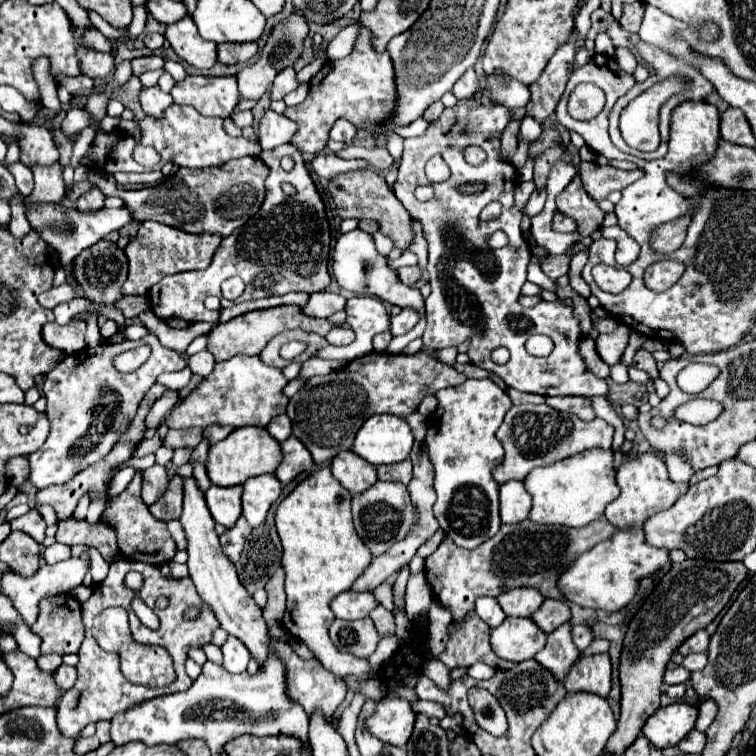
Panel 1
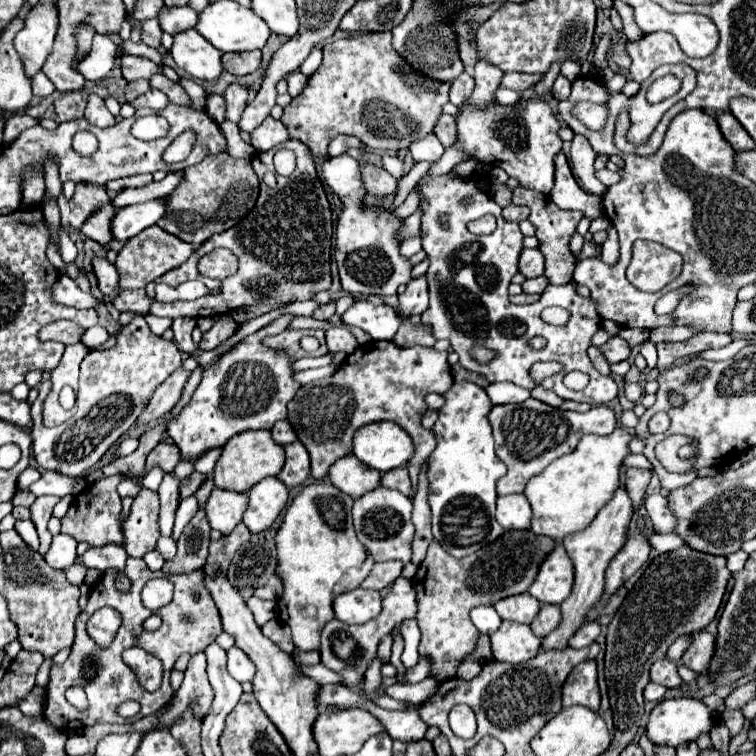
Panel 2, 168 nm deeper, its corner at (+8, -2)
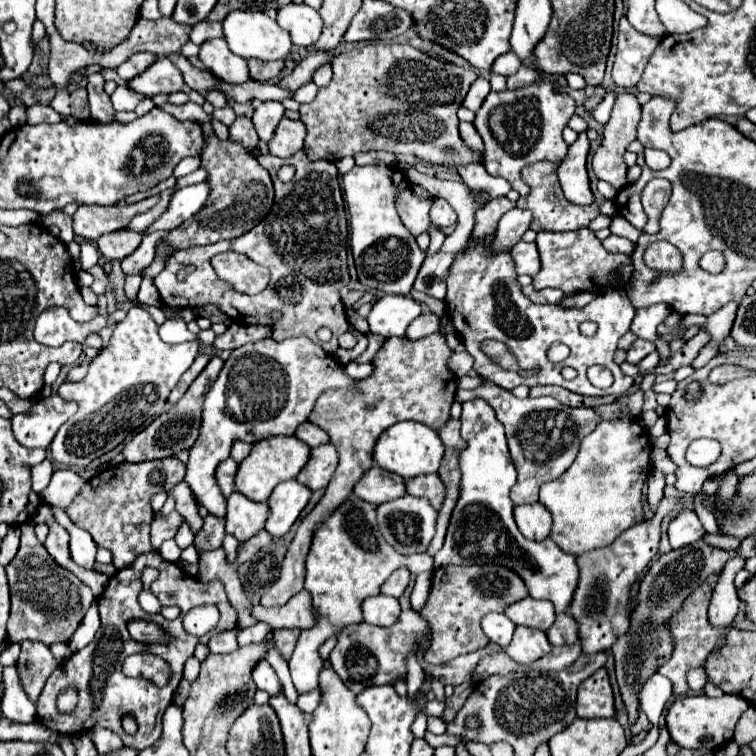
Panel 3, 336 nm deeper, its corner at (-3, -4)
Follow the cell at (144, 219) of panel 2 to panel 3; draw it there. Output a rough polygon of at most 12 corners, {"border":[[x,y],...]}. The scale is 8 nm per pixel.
{"border":[[209,182],[179,188],[165,214],[147,230],[173,230],[197,214]]}

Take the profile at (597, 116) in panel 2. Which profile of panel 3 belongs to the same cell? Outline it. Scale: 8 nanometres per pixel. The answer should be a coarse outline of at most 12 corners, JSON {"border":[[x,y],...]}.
{"border":[[631,92],[615,100],[601,146],[597,178],[627,186],[623,152],[637,138],[641,106]]}

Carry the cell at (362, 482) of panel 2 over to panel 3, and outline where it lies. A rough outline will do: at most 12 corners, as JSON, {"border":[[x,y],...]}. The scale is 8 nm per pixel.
{"border":[[373,466],[355,496],[379,506],[407,494],[405,480]]}

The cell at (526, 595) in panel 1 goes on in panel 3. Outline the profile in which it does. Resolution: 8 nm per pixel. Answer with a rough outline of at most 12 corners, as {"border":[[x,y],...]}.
{"border":[[523,598],[505,614],[519,626],[549,630],[555,610],[547,600]]}

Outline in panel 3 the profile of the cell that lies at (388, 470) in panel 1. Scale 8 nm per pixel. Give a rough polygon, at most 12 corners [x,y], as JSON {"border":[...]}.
{"border":[[437,474],[405,480],[411,496],[443,506],[445,486]]}

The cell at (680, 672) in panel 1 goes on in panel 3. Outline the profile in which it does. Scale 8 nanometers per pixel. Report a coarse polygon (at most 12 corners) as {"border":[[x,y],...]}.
{"border":[[719,574],[705,578],[667,628],[673,654],[657,672],[673,694],[689,692],[687,672],[723,648],[725,632],[707,618]]}

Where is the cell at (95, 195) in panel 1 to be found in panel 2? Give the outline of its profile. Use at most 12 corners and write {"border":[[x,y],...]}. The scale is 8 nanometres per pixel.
{"border":[[112,204],[96,208],[80,228],[82,234],[106,246],[112,240],[108,220]]}

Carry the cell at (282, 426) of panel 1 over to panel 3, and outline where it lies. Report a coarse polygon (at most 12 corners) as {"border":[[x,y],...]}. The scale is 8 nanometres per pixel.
{"border":[[305,422],[295,436],[315,448],[329,444],[329,436],[319,426]]}

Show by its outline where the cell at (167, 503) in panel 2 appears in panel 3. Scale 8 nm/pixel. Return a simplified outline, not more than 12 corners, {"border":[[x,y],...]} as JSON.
{"border":[[187,522],[179,528],[175,542],[181,550],[193,544],[193,532]]}

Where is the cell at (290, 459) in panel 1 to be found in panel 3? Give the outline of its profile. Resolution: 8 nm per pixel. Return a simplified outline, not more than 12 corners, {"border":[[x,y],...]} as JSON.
{"border":[[331,444],[311,450],[297,480],[311,490],[331,482],[339,454]]}

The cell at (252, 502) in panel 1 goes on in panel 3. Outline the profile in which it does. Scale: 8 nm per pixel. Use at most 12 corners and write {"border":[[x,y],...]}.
{"border":[[297,480],[279,484],[269,498],[265,530],[285,536],[311,498]]}

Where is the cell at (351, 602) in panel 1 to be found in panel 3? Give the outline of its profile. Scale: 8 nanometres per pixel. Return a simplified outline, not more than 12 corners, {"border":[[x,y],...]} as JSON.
{"border":[[379,594],[363,602],[369,624],[391,626],[401,614],[399,600]]}

